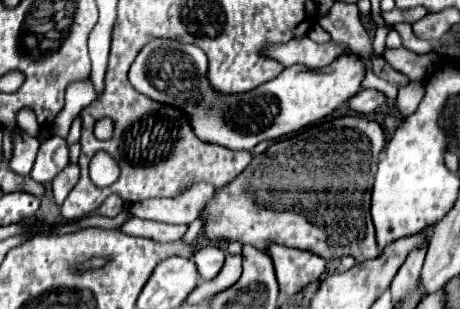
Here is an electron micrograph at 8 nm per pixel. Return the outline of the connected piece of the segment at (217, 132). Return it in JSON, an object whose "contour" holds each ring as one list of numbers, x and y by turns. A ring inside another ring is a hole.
{"contour":[[168,38,146,44,130,68,130,82,140,94,180,110,198,140,230,150,252,150,262,140,276,140,318,123,360,90,362,78,364,62,356,54,342,54,326,68,308,70,298,64,284,68,274,80,244,94,222,94,208,82,204,50]]}

